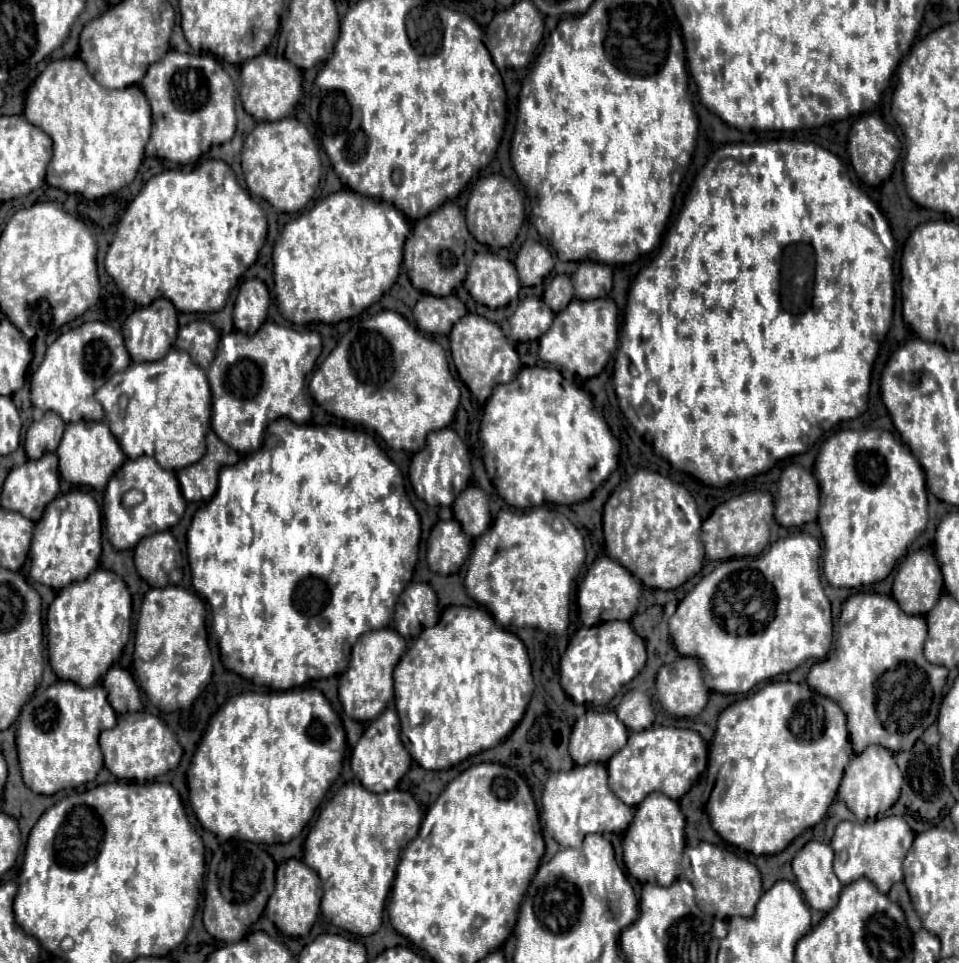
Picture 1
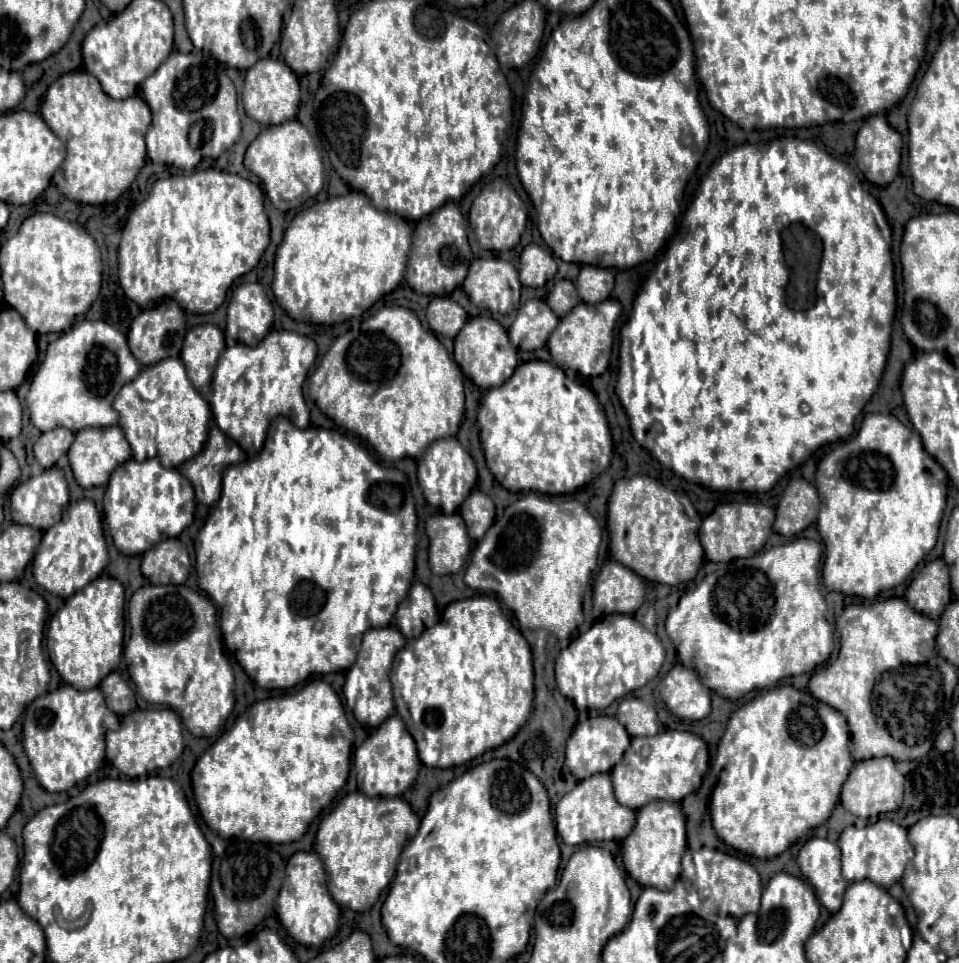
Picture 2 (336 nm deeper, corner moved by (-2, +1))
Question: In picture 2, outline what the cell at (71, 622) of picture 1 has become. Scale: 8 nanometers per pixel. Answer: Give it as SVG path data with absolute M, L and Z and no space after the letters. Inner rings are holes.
M99 577L77 591L53 615L47 629L47 653L57 673L75 689L97 687L121 661L125 635L125 589L113 577Z

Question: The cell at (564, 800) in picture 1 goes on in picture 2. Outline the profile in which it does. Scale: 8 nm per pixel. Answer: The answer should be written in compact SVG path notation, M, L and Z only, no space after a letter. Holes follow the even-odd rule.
M597 773L579 781L577 787L557 803L555 823L557 833L567 845L581 845L589 841L621 841L633 831L635 811L615 799L609 773Z

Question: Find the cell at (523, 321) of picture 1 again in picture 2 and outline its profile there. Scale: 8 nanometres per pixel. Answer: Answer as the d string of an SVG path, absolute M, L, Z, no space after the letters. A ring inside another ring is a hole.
M531 299L521 305L517 319L509 327L509 339L517 349L535 351L545 347L549 333L557 327L559 317L541 299Z

